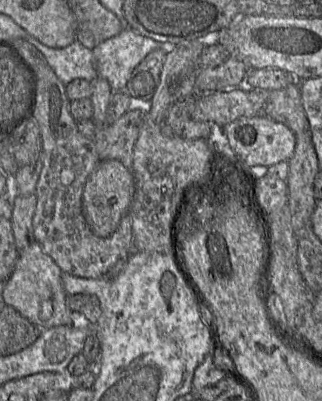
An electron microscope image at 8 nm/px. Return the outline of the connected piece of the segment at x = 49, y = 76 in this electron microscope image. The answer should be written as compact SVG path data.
M27 63L27 66L29 69L29 73L30 73L31 81L32 81L32 111L31 111L30 118L31 117L34 118L39 126L41 139L42 139L41 153L43 156L43 167L35 187L35 195L37 198L37 204L36 204L36 209L33 216L34 238L35 238L35 241L41 245L43 252L49 255L63 272L67 272L71 275L81 277L81 278L96 279L101 276L104 276L104 274L106 274L108 270L118 261L118 259L126 254L127 251L134 250L131 216L129 212L127 212L120 220L116 230L108 237L105 237L105 238L98 237L91 231L83 215L82 195L83 195L83 190L84 190L87 179L101 162L96 151L95 143L93 141L93 138L86 137L79 132L77 128L77 120L75 120L70 113L69 107L70 107L71 101L68 99L66 95L66 89L65 89L66 85L57 77L57 75L50 68L48 63L42 63L42 65L34 65L34 66L30 66Z

